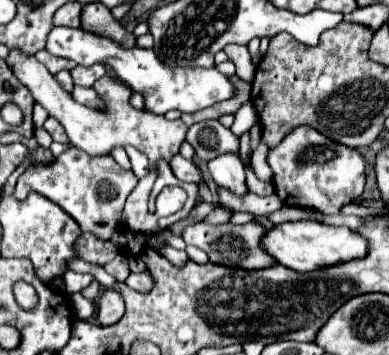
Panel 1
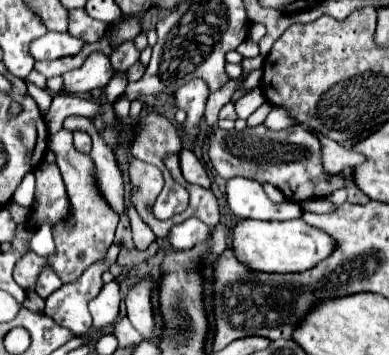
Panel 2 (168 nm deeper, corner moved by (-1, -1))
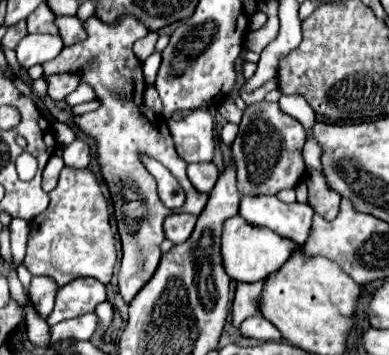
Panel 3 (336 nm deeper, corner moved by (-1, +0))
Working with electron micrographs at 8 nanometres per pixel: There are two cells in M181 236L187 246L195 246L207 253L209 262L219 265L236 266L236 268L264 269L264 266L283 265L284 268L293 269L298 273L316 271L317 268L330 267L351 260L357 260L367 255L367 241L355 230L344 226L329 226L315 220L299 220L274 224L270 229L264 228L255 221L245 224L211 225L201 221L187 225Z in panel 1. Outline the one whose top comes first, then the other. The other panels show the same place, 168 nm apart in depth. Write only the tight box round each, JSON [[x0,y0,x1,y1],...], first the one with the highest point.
[[181,221,276,269],[260,220,367,273]]

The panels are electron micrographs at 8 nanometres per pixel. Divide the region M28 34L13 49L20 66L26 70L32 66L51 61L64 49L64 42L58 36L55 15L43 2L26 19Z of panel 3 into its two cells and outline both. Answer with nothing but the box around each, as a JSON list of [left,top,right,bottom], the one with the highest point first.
[[25,2,58,35],[13,34,64,70]]

